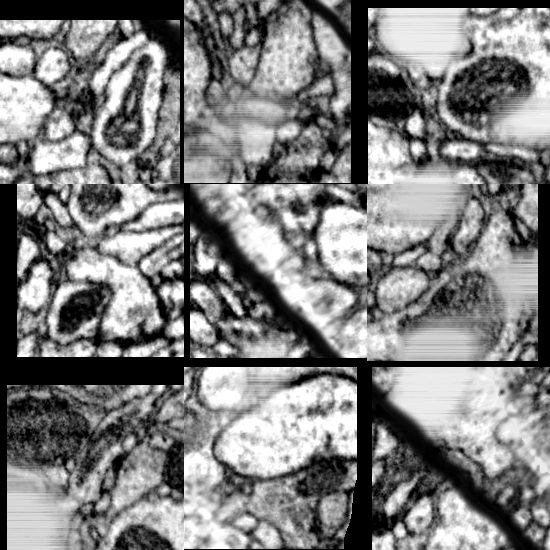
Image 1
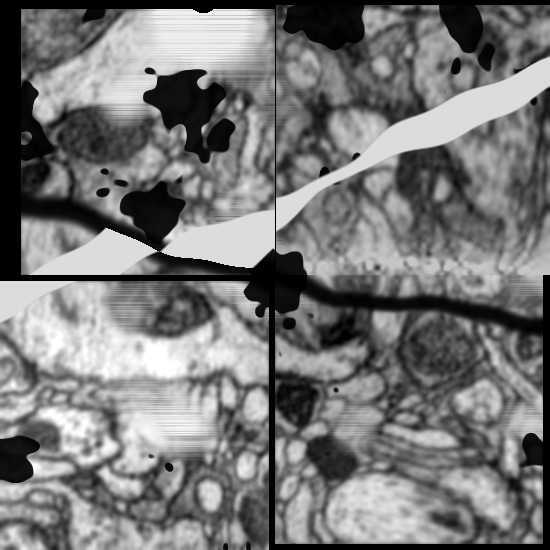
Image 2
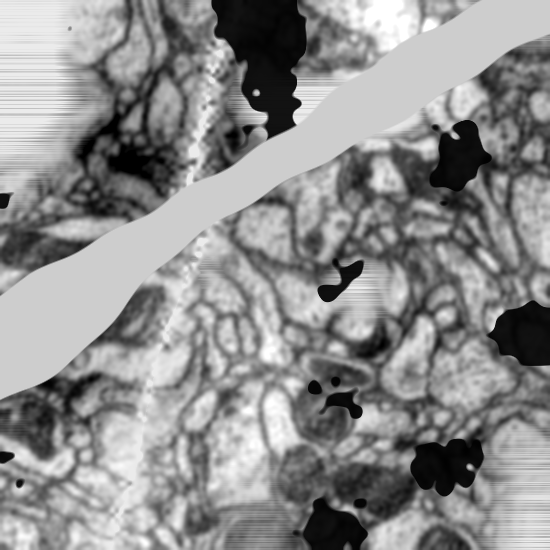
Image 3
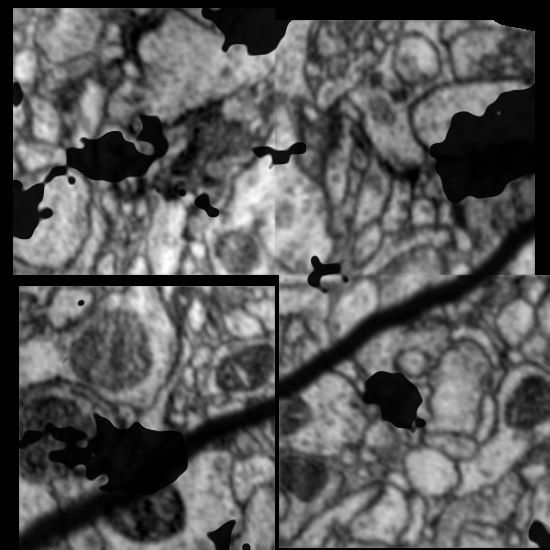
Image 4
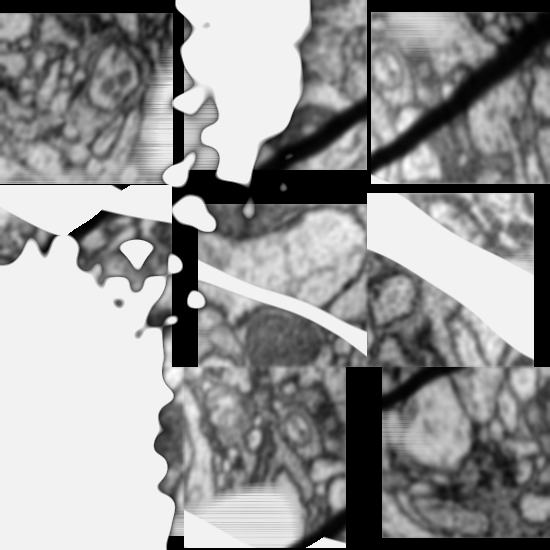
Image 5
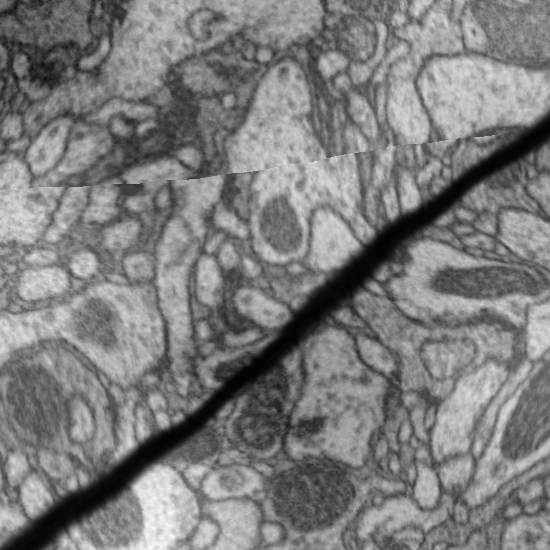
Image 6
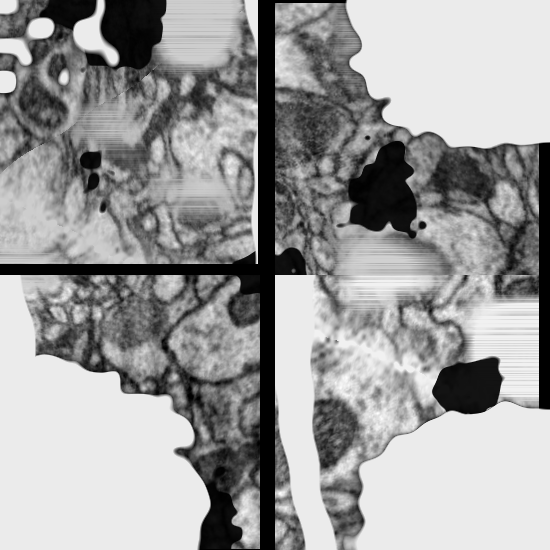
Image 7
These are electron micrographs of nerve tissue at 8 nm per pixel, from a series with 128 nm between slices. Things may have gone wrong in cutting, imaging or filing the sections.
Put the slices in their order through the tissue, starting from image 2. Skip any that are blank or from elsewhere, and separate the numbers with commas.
2, 5, 3, 6, 4, 1, 7

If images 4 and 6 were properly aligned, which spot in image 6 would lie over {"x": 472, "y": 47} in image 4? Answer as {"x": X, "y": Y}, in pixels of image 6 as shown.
{"x": 485, "y": 25}

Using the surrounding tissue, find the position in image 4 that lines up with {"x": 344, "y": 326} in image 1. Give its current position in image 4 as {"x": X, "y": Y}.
{"x": 534, "y": 307}

